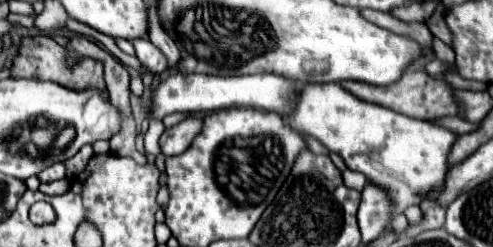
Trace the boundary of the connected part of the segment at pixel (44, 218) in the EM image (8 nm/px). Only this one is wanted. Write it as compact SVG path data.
M36 202L30 208L30 222L36 226L44 226L44 224L54 224L56 222L56 212L48 202Z

